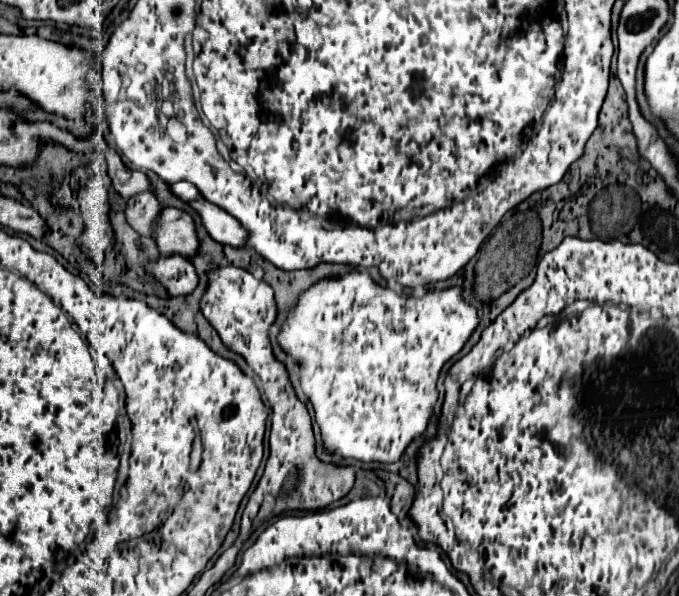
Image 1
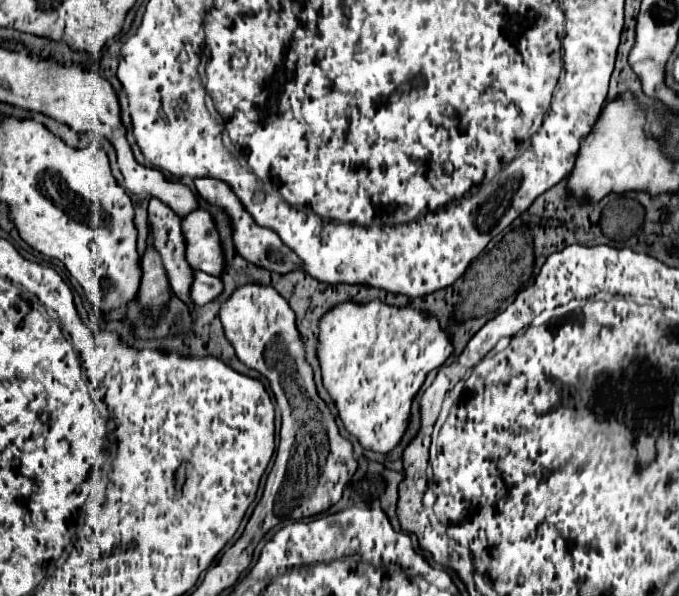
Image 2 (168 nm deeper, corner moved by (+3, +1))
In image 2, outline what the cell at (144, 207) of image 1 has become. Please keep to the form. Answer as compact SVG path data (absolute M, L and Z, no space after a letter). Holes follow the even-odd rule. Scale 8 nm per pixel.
M153 197L149 201L149 225L153 225L155 229L155 247L163 257L163 265L169 273L171 287L175 295L193 313L195 303L189 297L193 285L193 269L185 259L185 237L181 231L181 217L171 207Z

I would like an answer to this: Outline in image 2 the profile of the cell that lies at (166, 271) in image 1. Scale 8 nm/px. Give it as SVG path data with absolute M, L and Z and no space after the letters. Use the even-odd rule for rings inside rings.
M195 271L195 281L191 287L191 299L199 305L207 305L215 301L223 293L223 281L219 277L205 275L203 271Z

